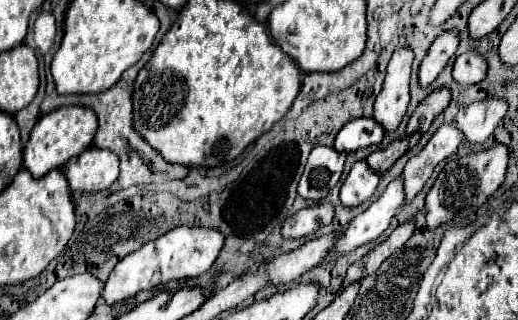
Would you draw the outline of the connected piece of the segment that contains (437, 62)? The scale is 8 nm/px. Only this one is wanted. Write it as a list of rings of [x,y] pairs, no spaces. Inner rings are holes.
[[[456,29],[444,31],[442,35],[438,35],[432,41],[424,61],[420,63],[420,85],[422,87],[426,87],[428,83],[432,83],[438,77],[438,73],[444,69],[448,59],[456,53],[458,41],[460,41],[460,37],[458,37]]]

